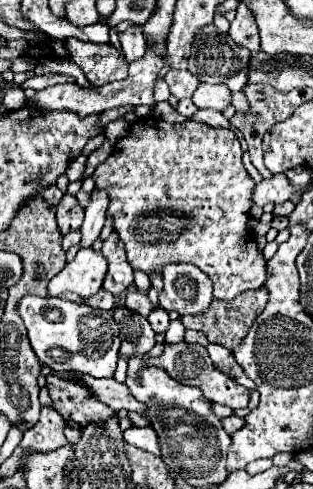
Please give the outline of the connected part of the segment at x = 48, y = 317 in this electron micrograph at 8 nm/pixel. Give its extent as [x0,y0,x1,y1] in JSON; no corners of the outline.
[18,296,120,378]

